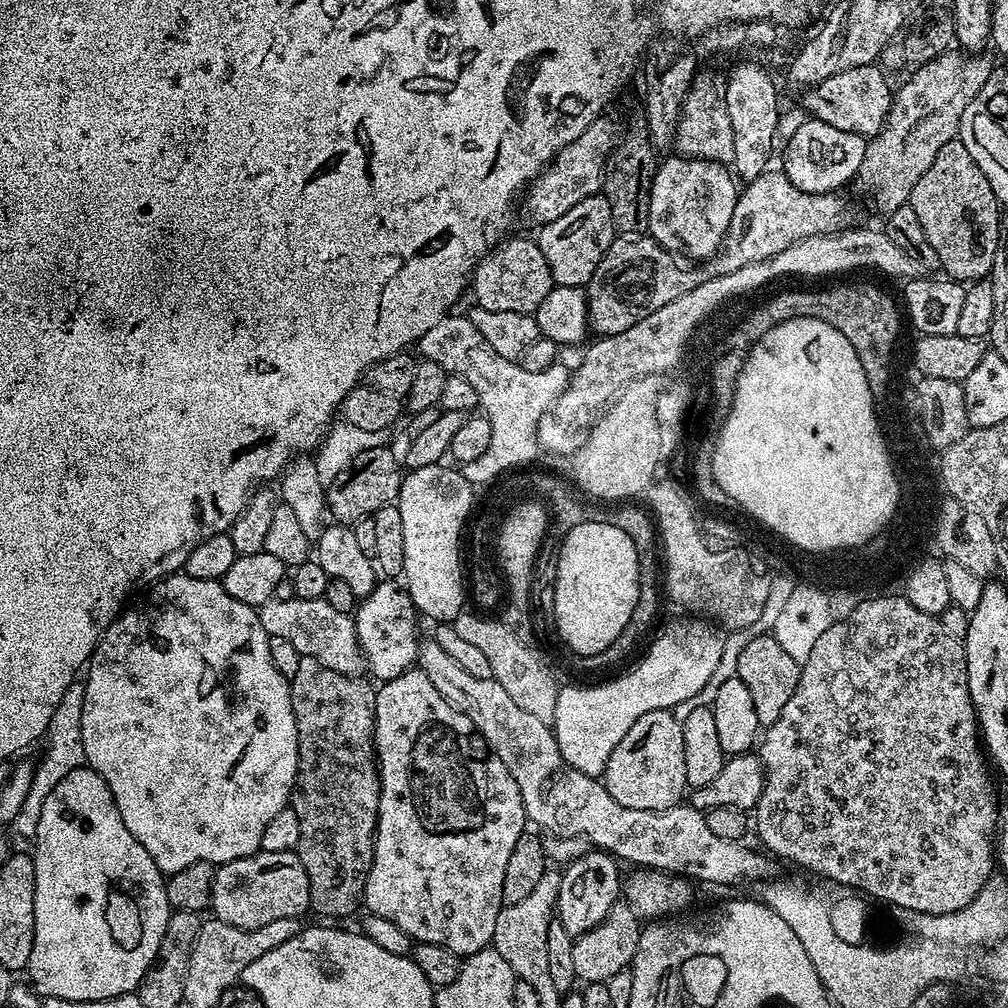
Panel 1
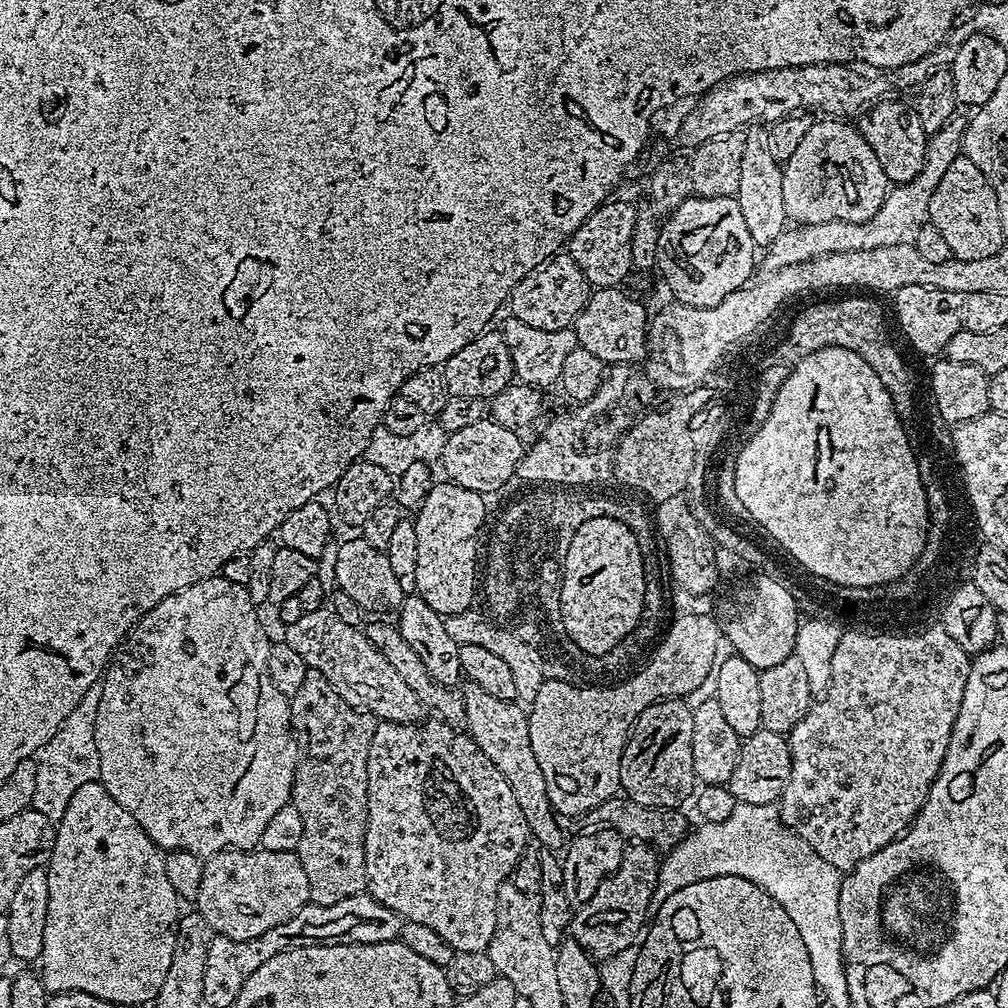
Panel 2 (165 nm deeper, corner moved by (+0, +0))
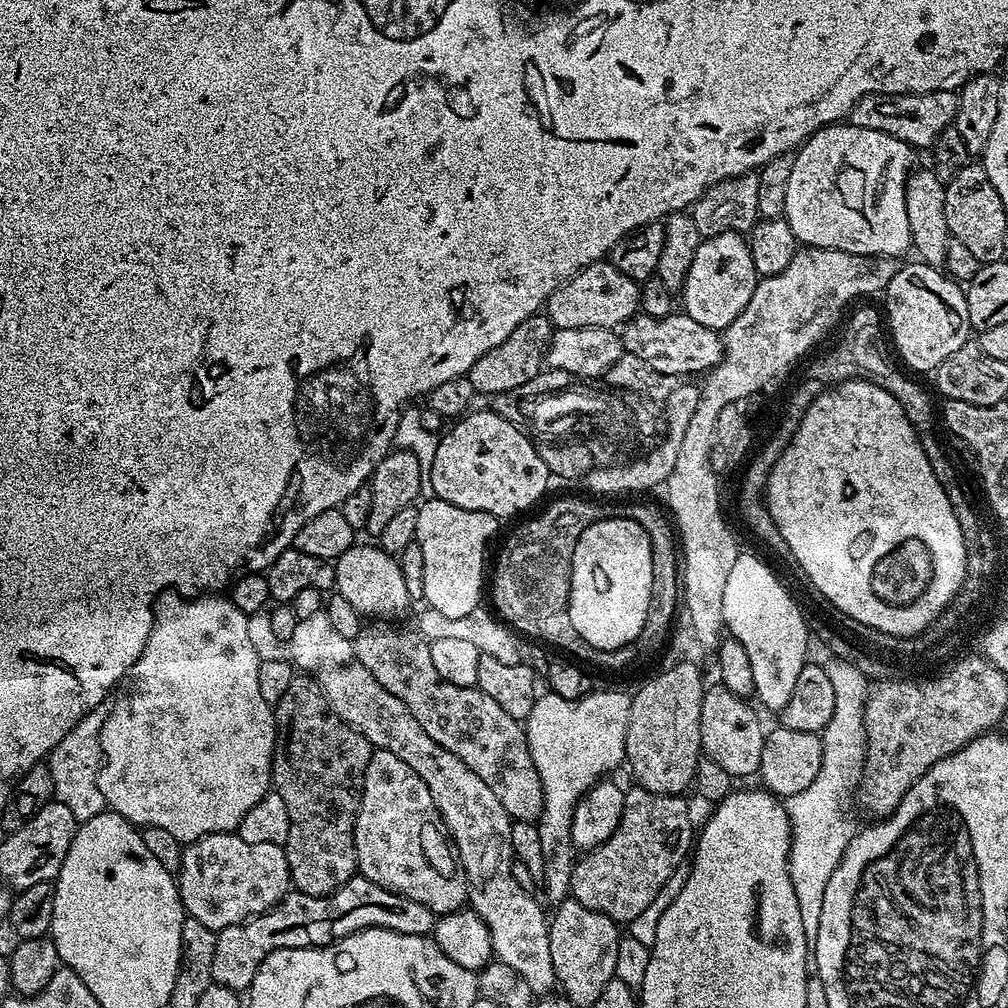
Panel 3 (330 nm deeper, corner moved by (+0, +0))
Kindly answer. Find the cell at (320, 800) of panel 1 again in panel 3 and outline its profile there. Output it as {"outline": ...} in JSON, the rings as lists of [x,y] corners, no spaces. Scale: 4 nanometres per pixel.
{"outline":[[[308,674],[293,675],[290,686],[286,689],[286,694],[282,694],[282,698],[274,706],[274,719],[278,731],[276,733],[276,754],[272,758],[272,788],[278,794],[282,794],[282,802],[286,802],[286,810],[290,814],[290,834],[282,847],[286,854],[286,862],[290,866],[292,888],[302,894],[310,894],[311,896],[329,896],[330,893],[337,892],[346,882],[350,882],[350,878],[357,875],[358,872],[354,830],[356,829],[356,815],[360,809],[360,796],[364,793],[366,770],[372,761],[374,749],[365,736],[358,734],[350,725],[342,722],[342,718],[338,718],[338,714],[329,706],[328,700],[324,696],[323,687],[317,681],[315,684],[312,680],[315,679]]]}

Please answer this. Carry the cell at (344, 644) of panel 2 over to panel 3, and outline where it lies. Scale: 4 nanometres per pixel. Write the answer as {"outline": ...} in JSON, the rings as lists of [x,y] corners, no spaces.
{"outline":[[[353,662],[343,664],[341,668],[327,669],[322,676],[322,687],[329,706],[336,711],[338,718],[342,718],[342,722],[346,722],[358,734],[365,736],[373,749],[402,758],[402,762],[406,762],[406,766],[410,766],[410,770],[414,770],[414,774],[418,774],[418,778],[426,782],[426,790],[430,790],[430,798],[434,798],[434,806],[444,820],[444,827],[454,845],[456,859],[460,861],[460,869],[464,871],[468,883],[467,903],[486,922],[490,930],[493,957],[518,970],[518,974],[526,978],[532,993],[551,993],[557,987],[557,982],[554,962],[550,962],[550,920],[546,912],[544,916],[543,910],[540,909],[541,901],[536,901],[532,892],[522,890],[522,886],[514,882],[514,857],[510,842],[510,830],[514,821],[506,814],[502,802],[498,802],[494,790],[490,790],[490,786],[486,786],[486,782],[482,782],[482,778],[478,778],[478,774],[474,774],[474,770],[470,770],[470,766],[466,766],[462,758],[438,746],[438,742],[434,742],[434,738],[430,738],[430,734],[426,734],[426,730],[418,726],[418,718],[410,714],[407,706],[397,696],[385,690],[382,682],[378,682],[378,678],[374,678],[374,674],[370,674],[370,670],[366,670],[361,664]]]}

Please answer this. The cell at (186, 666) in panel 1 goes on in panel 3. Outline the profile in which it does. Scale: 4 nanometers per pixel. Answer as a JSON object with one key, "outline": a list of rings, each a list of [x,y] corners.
{"outline":[[[169,590],[157,596],[150,638],[138,662],[134,662],[134,666],[123,681],[124,693],[114,700],[112,712],[106,718],[100,735],[102,763],[98,786],[104,795],[105,805],[111,811],[122,814],[129,822],[137,826],[144,828],[159,826],[161,830],[174,834],[174,838],[178,838],[181,845],[187,846],[192,841],[201,840],[210,834],[236,832],[242,818],[246,818],[246,814],[250,814],[250,810],[258,806],[258,802],[262,802],[262,798],[272,788],[272,758],[276,754],[278,729],[274,719],[273,705],[268,704],[258,690],[260,659],[258,654],[254,654],[254,645],[250,643],[250,637],[246,631],[247,621],[247,614],[238,610],[238,606],[234,606],[232,599],[224,594],[201,594],[195,598],[185,598],[179,592]]]}

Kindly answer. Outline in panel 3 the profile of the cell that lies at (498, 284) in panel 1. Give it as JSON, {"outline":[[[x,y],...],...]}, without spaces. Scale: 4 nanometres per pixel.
{"outline":[[[611,262],[591,264],[564,284],[559,284],[556,287],[554,294],[550,294],[550,298],[546,302],[546,315],[553,329],[611,328],[616,330],[627,324],[633,316],[641,311],[640,289],[641,285],[637,281],[631,280],[626,274],[622,274],[622,270],[615,268]]]}

